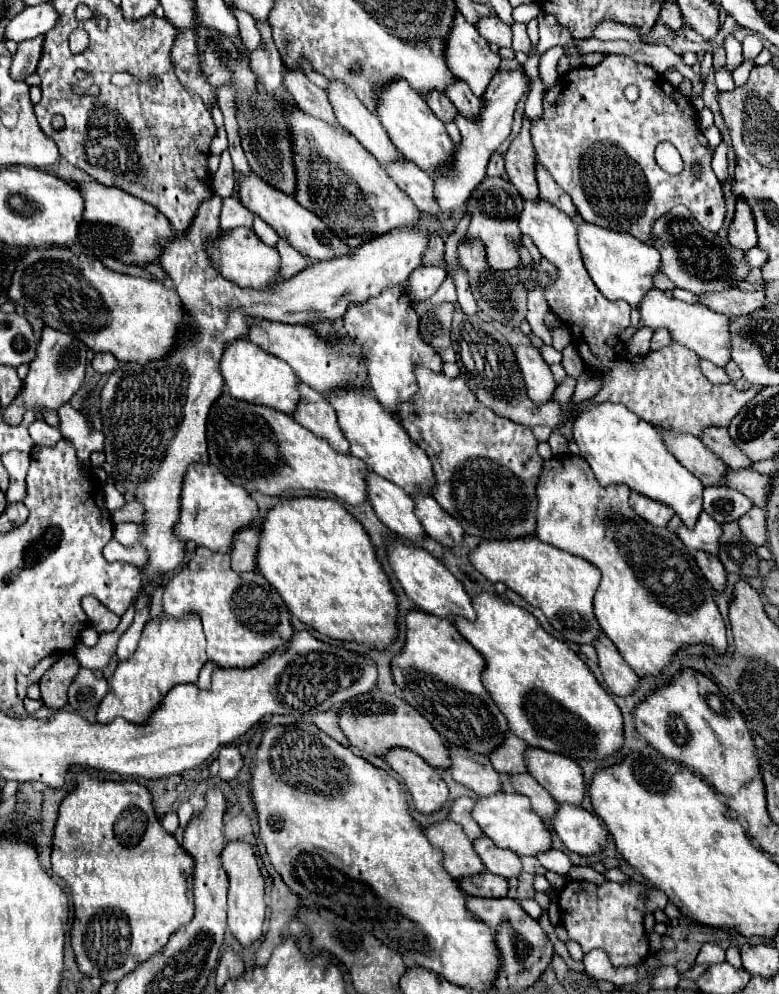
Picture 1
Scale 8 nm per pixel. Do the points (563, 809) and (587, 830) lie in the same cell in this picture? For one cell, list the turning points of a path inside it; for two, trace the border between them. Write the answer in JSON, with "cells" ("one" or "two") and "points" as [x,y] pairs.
{"cells":"one","points":[[578,821]]}

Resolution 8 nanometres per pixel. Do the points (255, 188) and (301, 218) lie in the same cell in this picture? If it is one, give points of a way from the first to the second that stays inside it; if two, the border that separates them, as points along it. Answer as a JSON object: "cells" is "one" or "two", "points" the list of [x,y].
{"cells":"one","points":[[258,188],[281,217]]}

